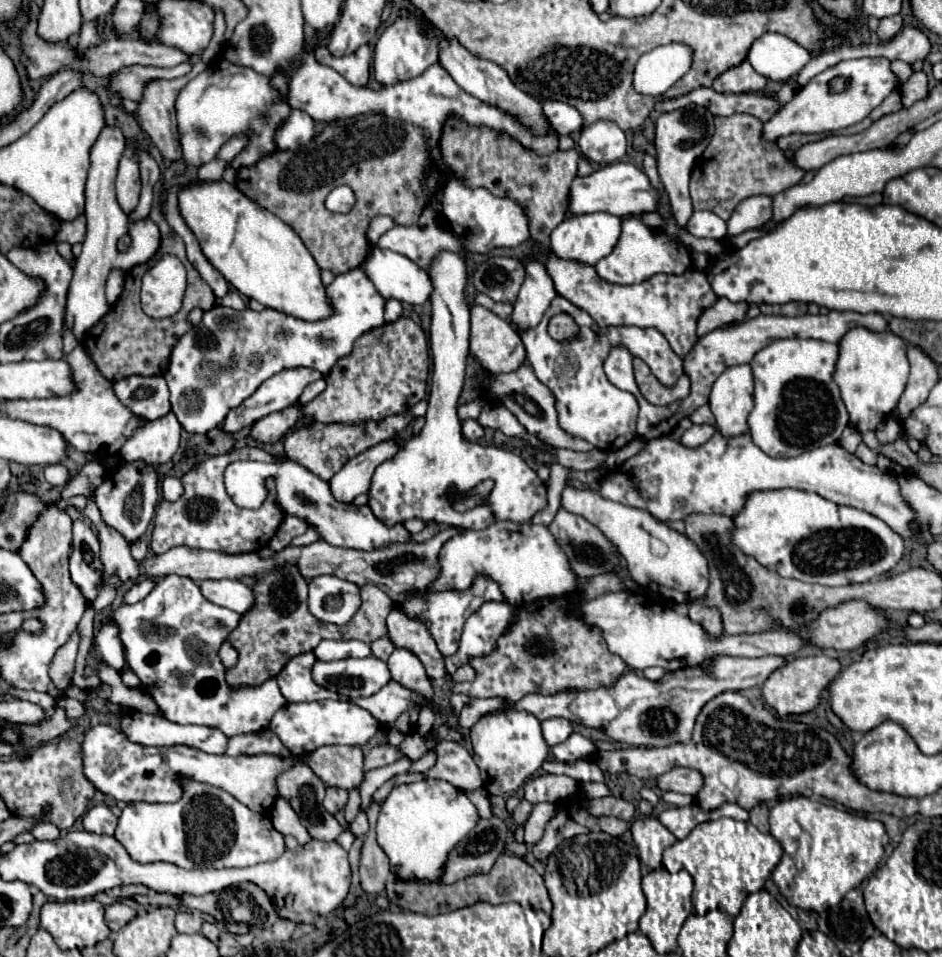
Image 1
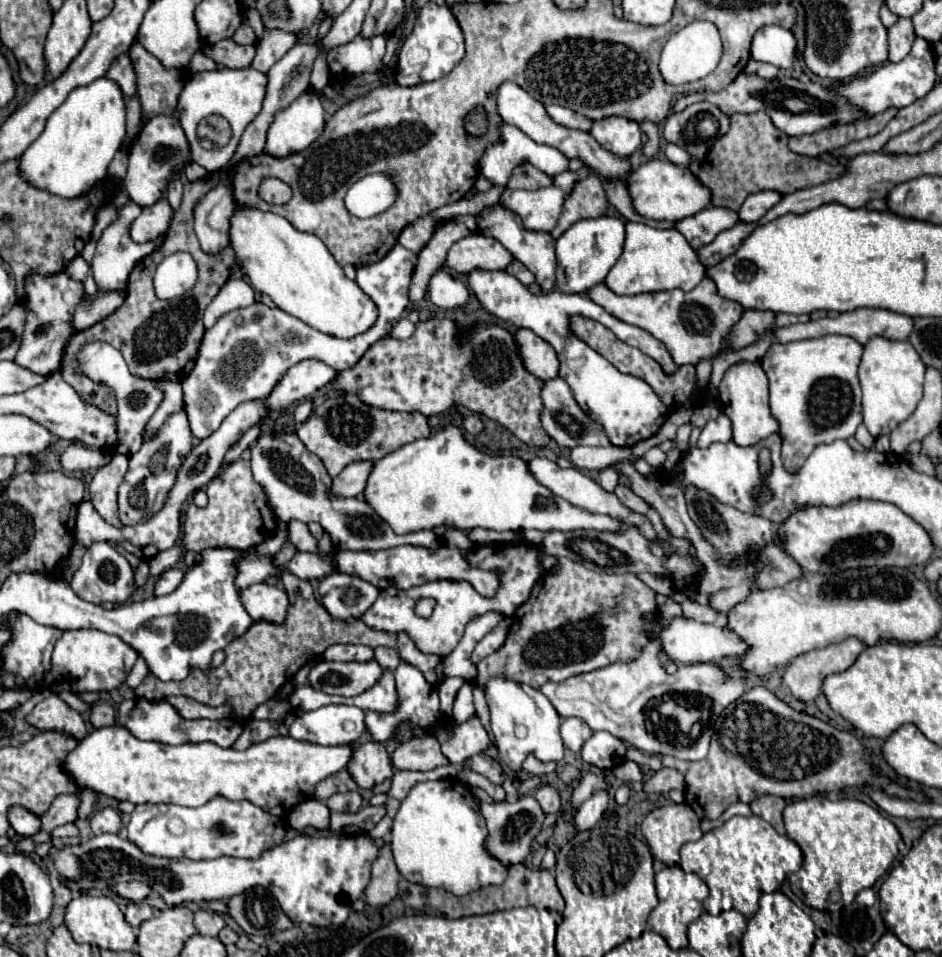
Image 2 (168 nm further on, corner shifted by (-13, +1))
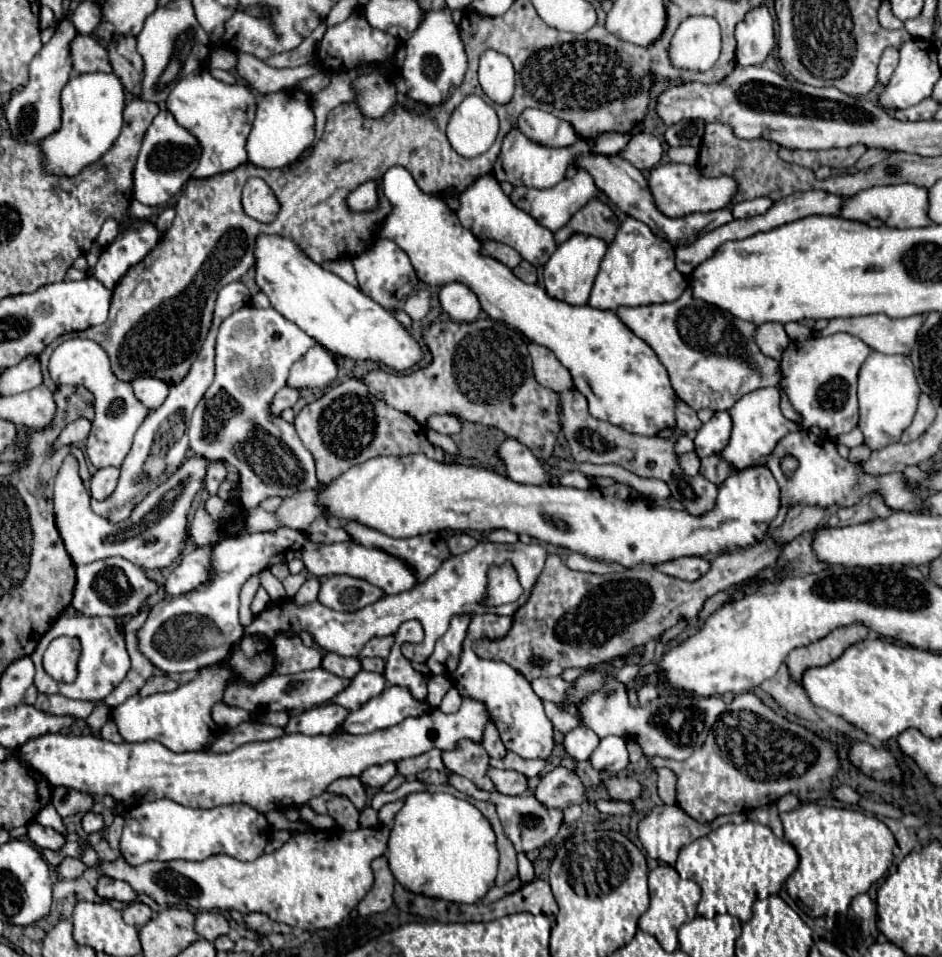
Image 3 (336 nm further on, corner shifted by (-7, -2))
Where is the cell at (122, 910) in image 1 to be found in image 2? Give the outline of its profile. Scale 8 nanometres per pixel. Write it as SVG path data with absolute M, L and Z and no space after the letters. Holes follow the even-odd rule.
M129 902L127 904L127 910L123 914L125 914L125 920L133 928L139 928L141 922L145 922L145 920L149 920L153 916L153 908L147 906L145 902Z

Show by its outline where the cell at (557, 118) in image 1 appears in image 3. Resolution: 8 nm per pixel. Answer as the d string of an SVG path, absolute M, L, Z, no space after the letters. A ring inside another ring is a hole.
M525 109L519 117L519 131L543 147L567 147L579 139L567 121L541 109Z

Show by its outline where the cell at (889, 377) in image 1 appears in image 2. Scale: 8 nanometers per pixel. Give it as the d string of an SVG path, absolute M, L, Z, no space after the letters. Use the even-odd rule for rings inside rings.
M871 338L863 346L859 364L859 382L863 390L863 424L871 436L891 434L903 420L907 420L923 394L925 366L911 342L891 342L887 338Z

